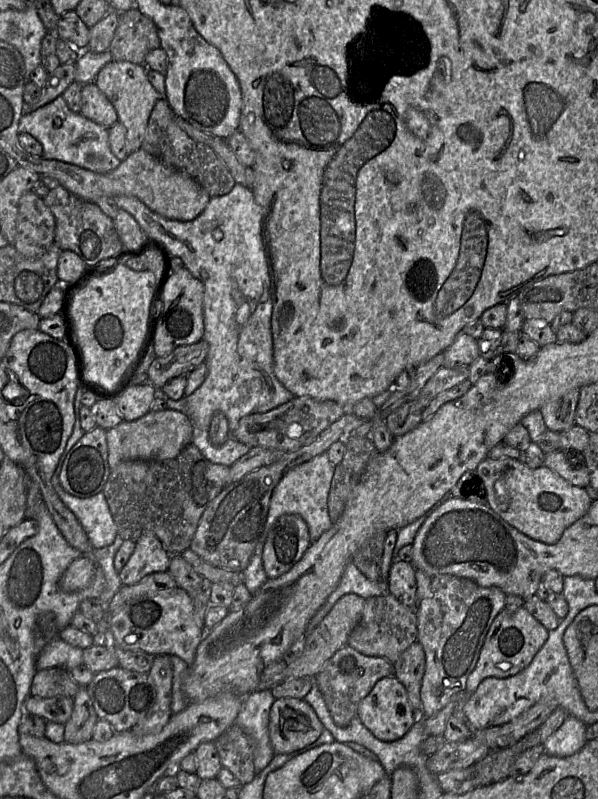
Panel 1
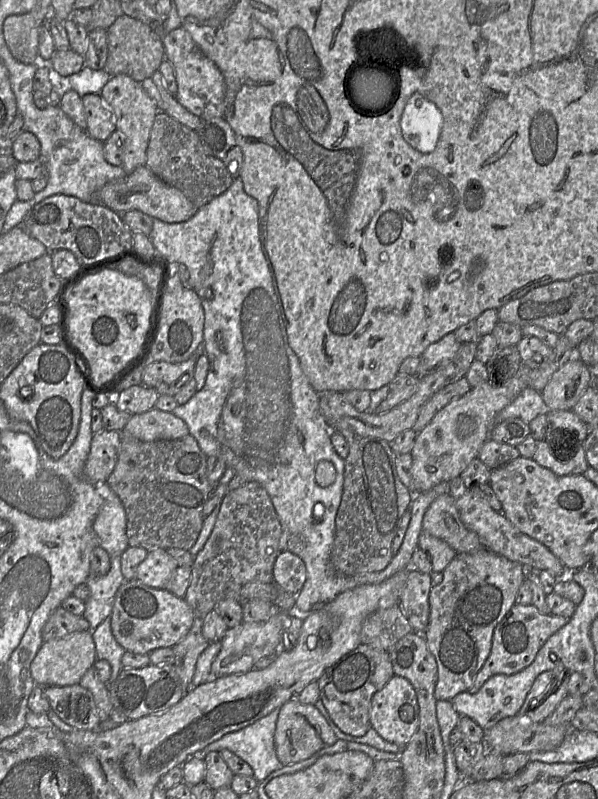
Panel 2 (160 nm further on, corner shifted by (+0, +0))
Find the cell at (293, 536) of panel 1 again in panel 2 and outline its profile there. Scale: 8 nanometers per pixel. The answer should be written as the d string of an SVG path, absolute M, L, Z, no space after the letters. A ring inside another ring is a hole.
M282 551L275 560L273 576L277 588L297 596L307 578L305 563L293 552Z

